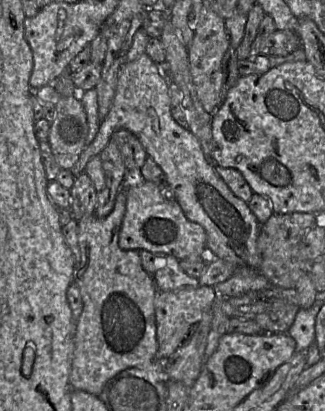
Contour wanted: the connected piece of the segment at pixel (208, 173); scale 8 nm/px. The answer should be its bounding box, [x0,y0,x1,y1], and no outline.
[70,52,261,269]

